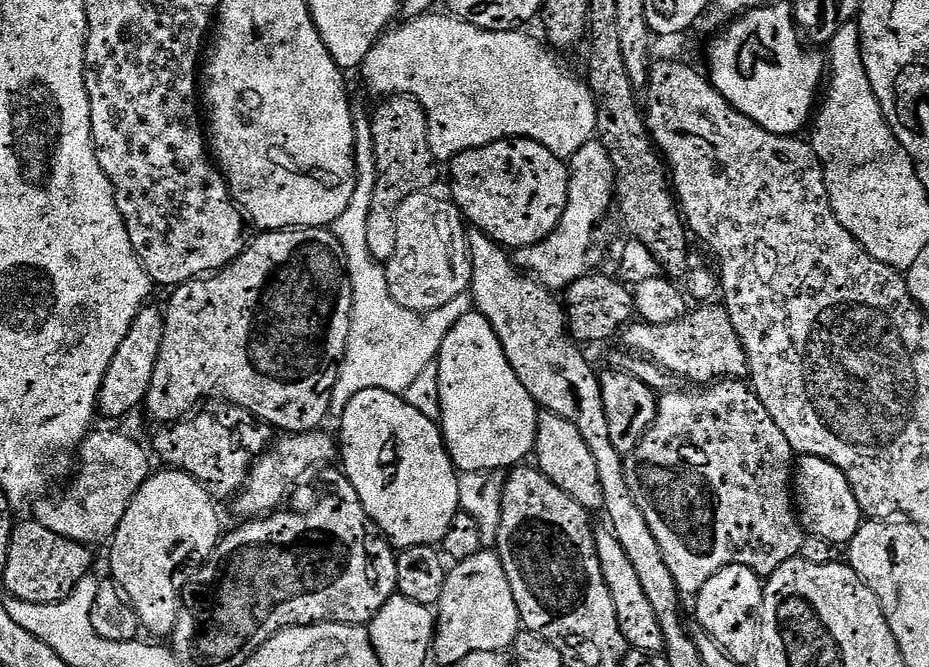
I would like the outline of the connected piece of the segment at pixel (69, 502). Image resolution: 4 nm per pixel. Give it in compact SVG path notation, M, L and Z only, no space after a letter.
M93 430L81 442L79 456L80 469L72 485L56 501L42 501L34 512L34 519L62 538L89 546L107 545L122 518L126 518L126 510L142 483L140 444L120 432Z

